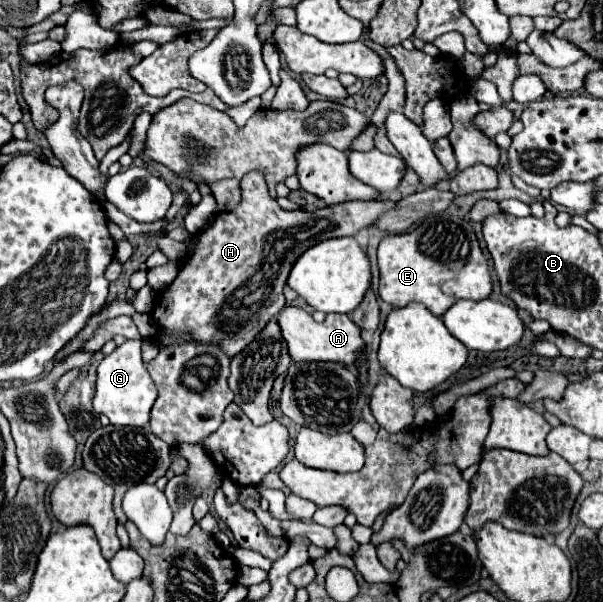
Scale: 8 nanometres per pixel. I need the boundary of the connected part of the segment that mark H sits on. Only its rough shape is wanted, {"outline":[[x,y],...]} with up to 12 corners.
{"outline":[[248,172],[152,320],[228,358],[284,308],[300,252],[396,206],[286,212]]}

